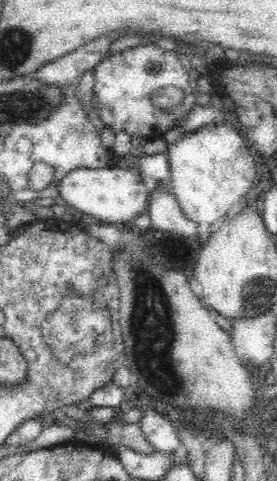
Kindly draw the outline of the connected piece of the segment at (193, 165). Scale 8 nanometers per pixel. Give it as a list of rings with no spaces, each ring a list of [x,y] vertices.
[[[225,120],[213,121],[209,125],[182,133],[166,151],[172,177],[172,194],[178,201],[185,217],[198,224],[204,222],[215,226],[225,215],[229,215],[241,206],[248,190],[253,185],[257,164],[255,156],[240,130],[229,129],[225,125]]]

